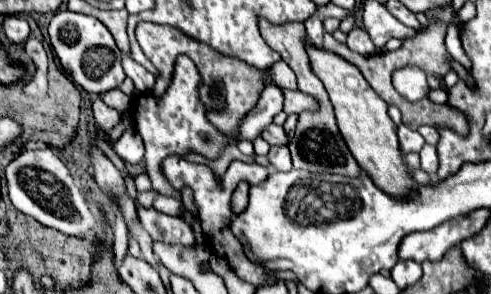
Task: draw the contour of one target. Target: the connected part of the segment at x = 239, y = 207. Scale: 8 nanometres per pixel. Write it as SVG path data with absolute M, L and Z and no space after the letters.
M246 182L238 184L238 188L232 194L232 212L238 214L244 210L244 206L248 206L248 184Z

